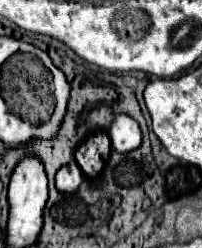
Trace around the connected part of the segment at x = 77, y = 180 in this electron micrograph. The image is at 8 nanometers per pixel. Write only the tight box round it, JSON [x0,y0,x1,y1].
[56,161,84,195]

